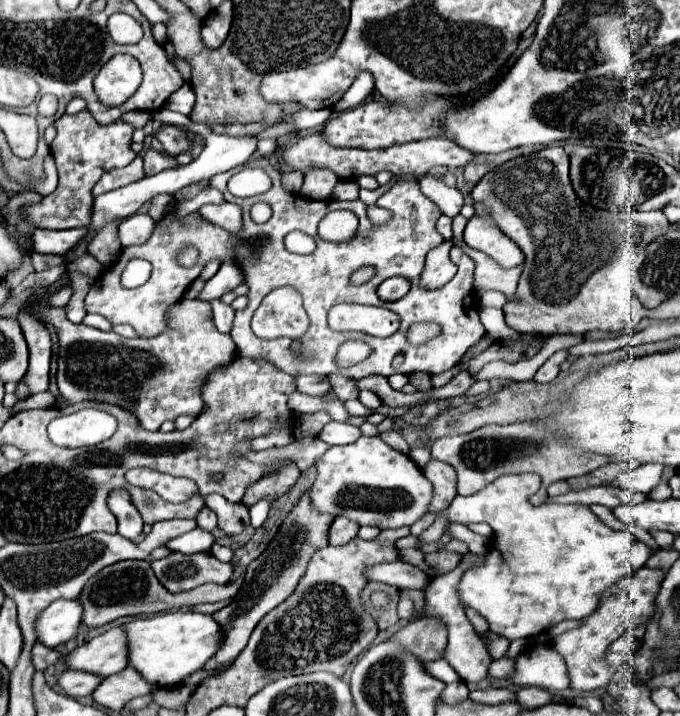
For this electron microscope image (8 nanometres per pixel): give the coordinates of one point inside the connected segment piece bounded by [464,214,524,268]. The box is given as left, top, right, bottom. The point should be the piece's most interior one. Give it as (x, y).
(481, 233)

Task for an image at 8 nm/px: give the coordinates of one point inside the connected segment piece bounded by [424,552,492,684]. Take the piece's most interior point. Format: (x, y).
(441, 599)

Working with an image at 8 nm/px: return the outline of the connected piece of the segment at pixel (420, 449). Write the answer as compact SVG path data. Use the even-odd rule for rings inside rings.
M416 446L416 448L410 450L410 456L412 456L412 460L414 460L420 468L424 468L424 466L428 464L428 460L430 460L430 450L428 450L426 446Z

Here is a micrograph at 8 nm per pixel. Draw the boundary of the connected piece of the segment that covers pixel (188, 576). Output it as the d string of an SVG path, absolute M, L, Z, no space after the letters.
M174 552L164 560L154 560L152 570L160 584L170 592L184 592L204 582L228 584L232 576L232 564L220 562L212 554L182 554Z

